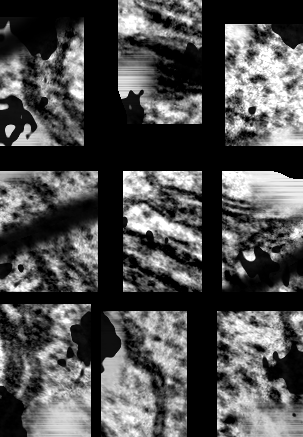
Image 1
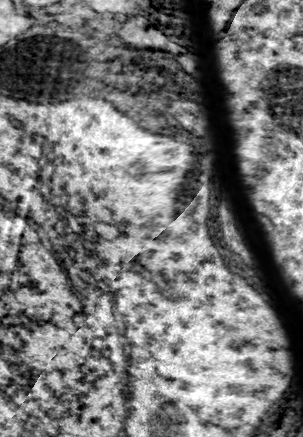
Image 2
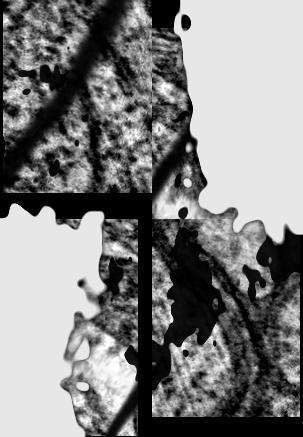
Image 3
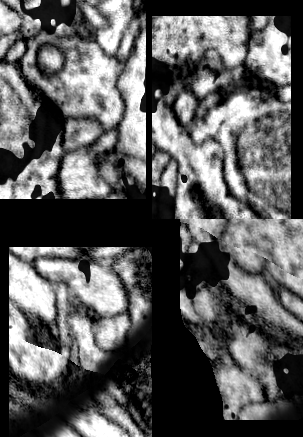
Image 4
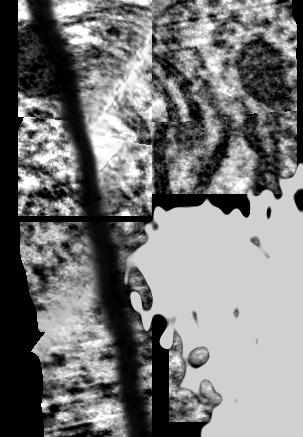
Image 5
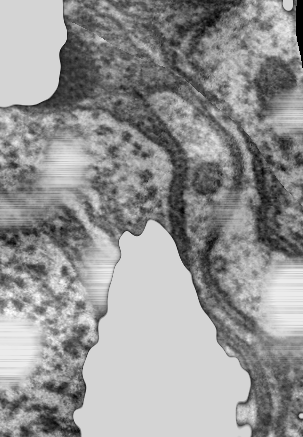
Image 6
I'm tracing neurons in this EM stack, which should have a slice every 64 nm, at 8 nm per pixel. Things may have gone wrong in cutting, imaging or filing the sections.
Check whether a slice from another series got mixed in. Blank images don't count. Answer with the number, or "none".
4

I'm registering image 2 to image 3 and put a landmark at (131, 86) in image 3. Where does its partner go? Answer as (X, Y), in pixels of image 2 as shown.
(172, 312)

